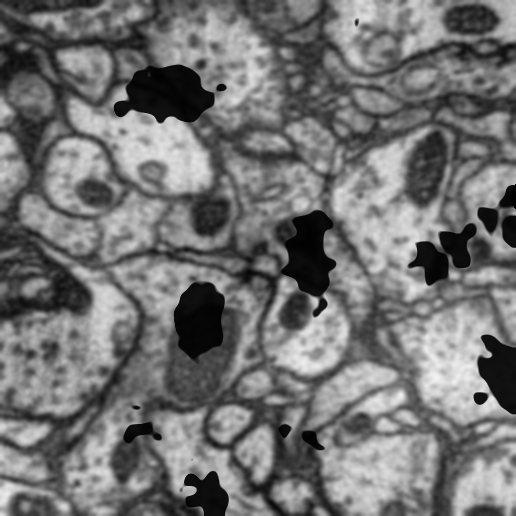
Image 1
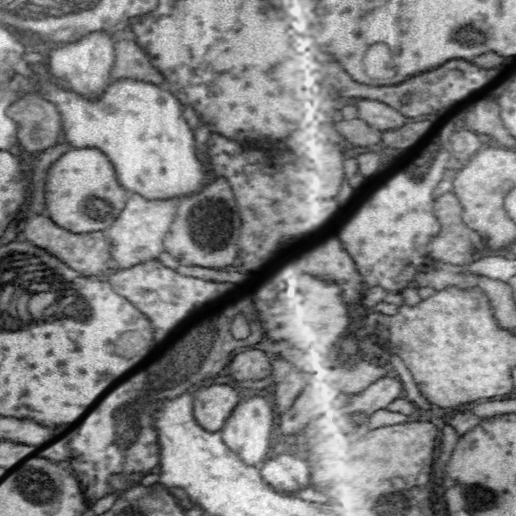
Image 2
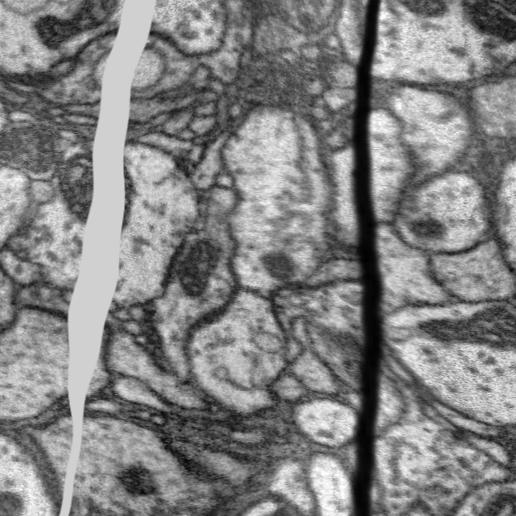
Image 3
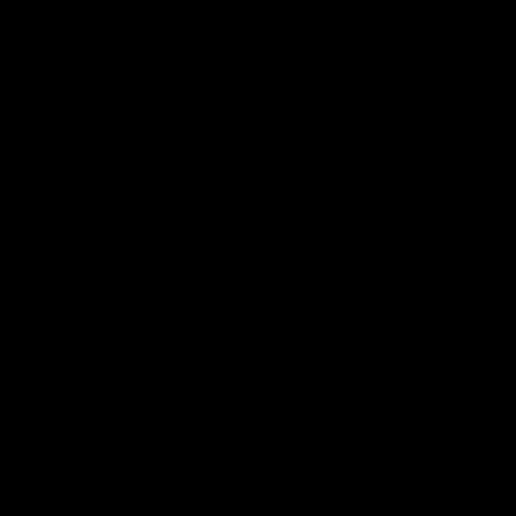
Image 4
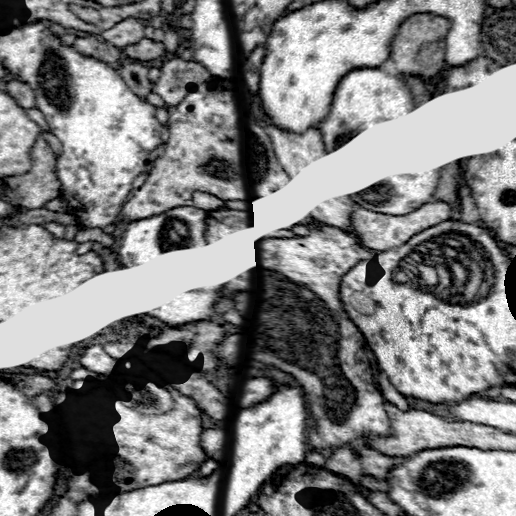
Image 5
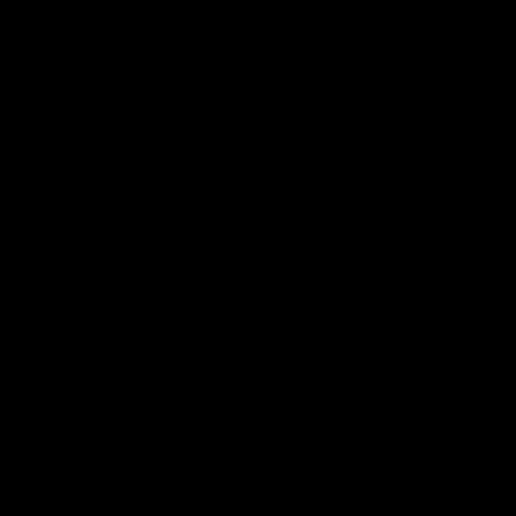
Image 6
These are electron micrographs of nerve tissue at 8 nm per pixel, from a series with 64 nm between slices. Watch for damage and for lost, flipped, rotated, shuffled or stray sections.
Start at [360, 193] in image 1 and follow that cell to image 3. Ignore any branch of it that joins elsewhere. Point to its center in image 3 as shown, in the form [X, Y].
[135, 210]

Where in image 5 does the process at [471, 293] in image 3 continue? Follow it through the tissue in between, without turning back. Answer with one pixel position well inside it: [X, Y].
[377, 232]

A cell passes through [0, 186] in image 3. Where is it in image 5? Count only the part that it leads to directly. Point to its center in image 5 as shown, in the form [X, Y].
[2, 120]

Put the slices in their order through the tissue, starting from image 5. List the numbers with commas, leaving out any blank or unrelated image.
5, 2, 1, 3

